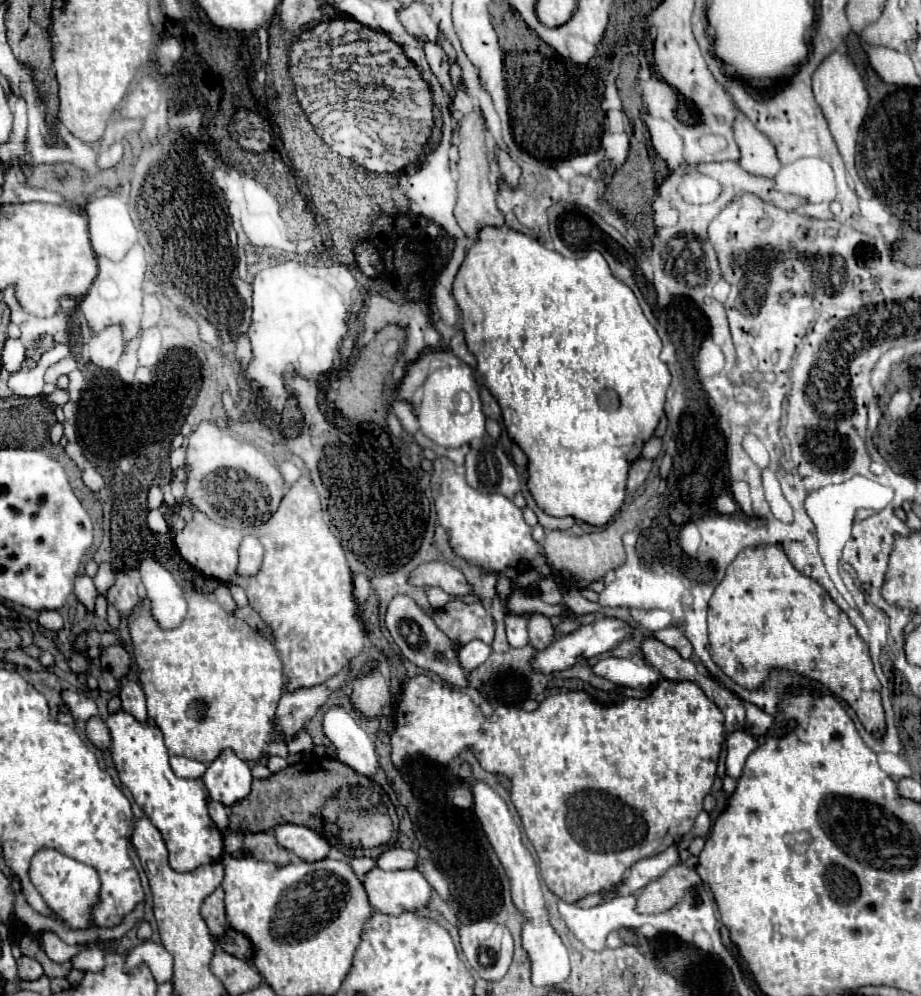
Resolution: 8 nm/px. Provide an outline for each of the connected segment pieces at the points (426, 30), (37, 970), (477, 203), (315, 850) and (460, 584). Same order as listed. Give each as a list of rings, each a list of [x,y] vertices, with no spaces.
[[[412,4],[400,10],[398,14],[400,14],[400,22],[404,24],[406,32],[418,38],[420,42],[434,42],[434,44],[440,42],[440,30],[422,4]]]
[[[22,956],[16,960],[16,964],[18,964],[18,978],[22,978],[22,980],[38,980],[44,974],[40,962],[34,958]]]
[[[470,112],[462,118],[460,124],[460,160],[458,160],[458,202],[454,208],[454,216],[460,224],[460,228],[466,232],[470,240],[478,240],[478,232],[484,226],[504,226],[504,214],[496,206],[496,190],[492,188],[490,182],[490,148],[488,148],[488,134],[486,134],[486,124],[480,114]]]
[[[296,824],[276,826],[274,836],[282,848],[294,852],[304,862],[324,860],[330,850],[328,842],[320,834],[316,834],[314,830],[310,830],[306,826],[296,826]]]
[[[430,562],[420,566],[418,570],[414,570],[410,582],[414,586],[438,586],[444,592],[464,598],[468,594],[472,594],[472,586],[468,584],[466,576],[462,574],[462,570],[458,570],[456,566],[448,564],[448,562]]]

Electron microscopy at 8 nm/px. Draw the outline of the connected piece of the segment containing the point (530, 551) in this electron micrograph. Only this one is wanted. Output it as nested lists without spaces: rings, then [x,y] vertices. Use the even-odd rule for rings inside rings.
[[[434,460],[432,482],[436,484],[438,480],[436,486],[440,488],[440,492],[434,494],[438,510],[436,514],[440,524],[450,534],[450,546],[454,548],[454,552],[462,558],[468,558],[474,564],[480,564],[482,568],[496,570],[500,576],[520,580],[520,588],[536,588],[542,578],[550,576],[550,568],[546,564],[540,544],[532,540],[532,528],[524,522],[522,510],[502,494],[486,496],[470,488],[464,476],[454,474],[452,470],[454,466],[450,460]],[[444,480],[448,480],[446,486],[442,486]],[[508,564],[512,564],[512,572]]]

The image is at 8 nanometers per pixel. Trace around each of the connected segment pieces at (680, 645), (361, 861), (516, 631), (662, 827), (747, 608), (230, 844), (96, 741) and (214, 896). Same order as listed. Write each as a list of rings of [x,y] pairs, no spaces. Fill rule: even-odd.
[[[668,626],[668,628],[662,628],[662,630],[656,630],[652,632],[660,642],[664,642],[666,646],[672,646],[676,648],[684,658],[694,658],[692,654],[692,648],[690,648],[690,642],[686,640],[686,636],[682,636],[682,632],[674,626]]]
[[[354,858],[352,860],[352,868],[358,874],[358,878],[362,878],[364,874],[368,874],[372,868],[376,868],[376,862],[370,858]]]
[[[506,614],[506,634],[512,648],[524,648],[528,644],[526,618],[520,614]]]
[[[416,676],[408,681],[401,697],[401,704],[397,704],[395,708],[395,731],[391,736],[391,759],[396,766],[400,768],[406,756],[412,754],[424,754],[430,760],[436,760],[440,764],[448,764],[452,758],[458,756],[460,748],[472,746],[476,758],[480,760],[482,768],[494,774],[504,774],[506,778],[510,778],[512,782],[512,790],[510,790],[510,798],[512,804],[516,806],[518,816],[522,818],[522,826],[524,832],[528,836],[528,840],[532,842],[538,860],[540,860],[540,874],[546,882],[546,886],[562,900],[566,902],[576,902],[588,894],[596,894],[596,892],[606,892],[610,890],[614,884],[618,884],[624,876],[624,872],[638,862],[640,858],[648,858],[654,854],[664,852],[666,848],[670,848],[672,844],[676,844],[684,834],[690,832],[690,828],[694,826],[696,816],[702,812],[702,800],[704,796],[710,792],[712,784],[714,784],[714,774],[716,774],[716,764],[718,764],[718,756],[720,756],[720,748],[724,744],[726,738],[726,730],[724,730],[724,714],[720,712],[720,708],[706,698],[706,694],[694,684],[694,682],[672,682],[672,680],[660,680],[652,692],[646,698],[625,698],[619,705],[609,704],[609,706],[600,704],[592,700],[592,698],[584,691],[568,691],[553,693],[534,712],[526,712],[526,710],[518,710],[514,706],[500,706],[488,720],[482,716],[480,708],[476,704],[472,704],[472,700],[468,698],[468,694],[438,684],[434,680],[430,680],[428,676]]]
[[[776,546],[746,548],[726,570],[724,580],[718,584],[710,598],[708,608],[708,636],[712,660],[730,676],[736,684],[754,690],[758,688],[772,668],[788,668],[810,680],[816,680],[830,688],[832,694],[848,702],[860,722],[870,732],[884,730],[884,710],[880,702],[880,682],[874,674],[874,666],[868,654],[866,642],[858,636],[848,616],[832,602],[826,590],[812,578],[800,574],[786,554]]]
[[[232,832],[232,834],[228,834],[228,836],[224,838],[224,852],[234,854],[234,852],[242,846],[242,838],[244,838],[242,832]]]
[[[94,716],[86,722],[86,736],[100,750],[106,750],[110,746],[110,730],[104,724],[104,720],[98,716]]]
[[[216,888],[208,898],[206,904],[202,904],[202,916],[214,936],[214,940],[222,938],[228,922],[226,922],[226,910],[224,910],[224,890]]]

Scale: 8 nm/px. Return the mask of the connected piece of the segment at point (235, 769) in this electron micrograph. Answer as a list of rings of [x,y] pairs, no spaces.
[[[222,750],[220,756],[208,766],[204,774],[204,784],[212,800],[232,806],[234,802],[250,794],[252,774],[250,766],[240,760],[232,750]]]

